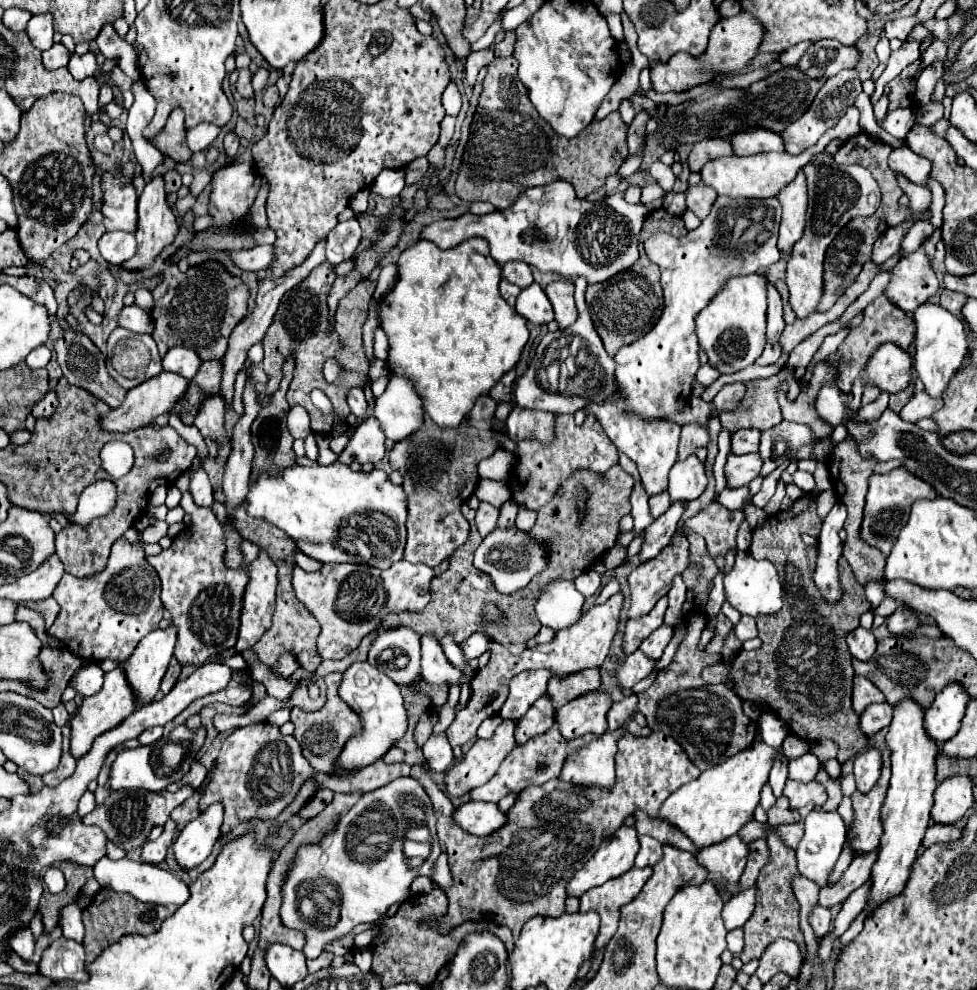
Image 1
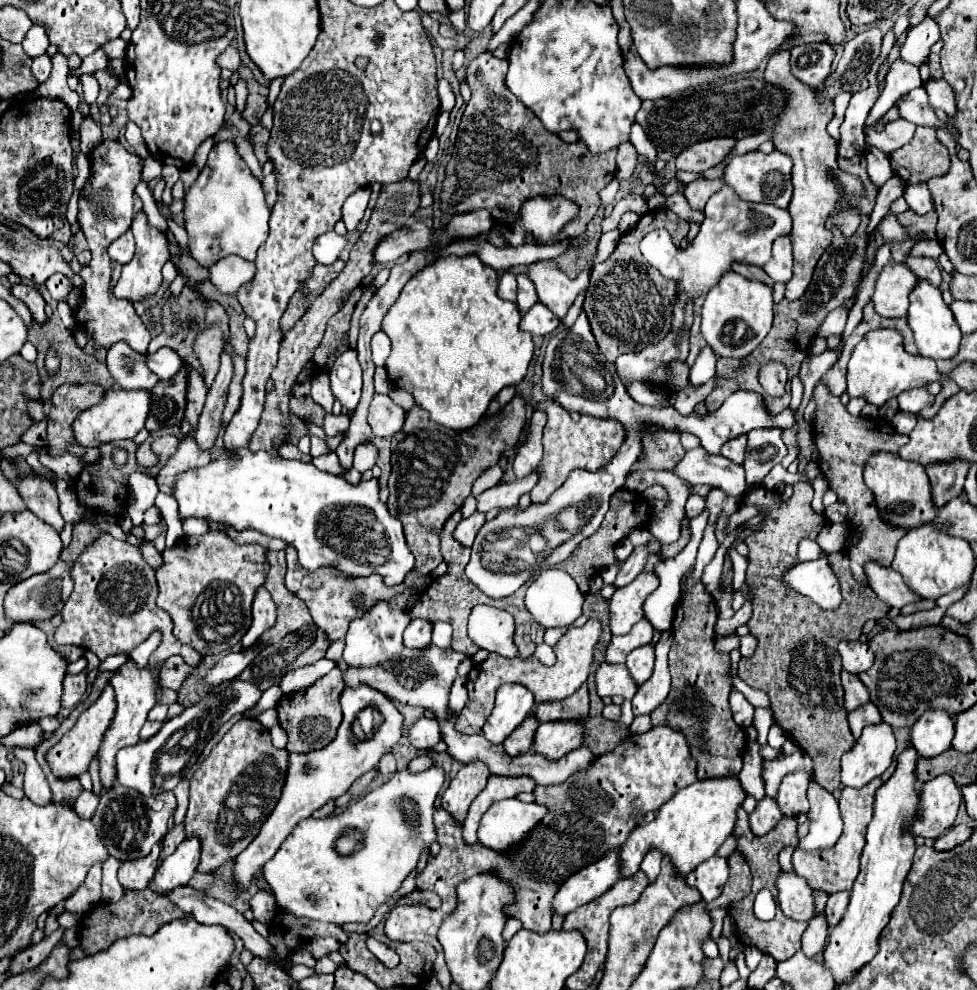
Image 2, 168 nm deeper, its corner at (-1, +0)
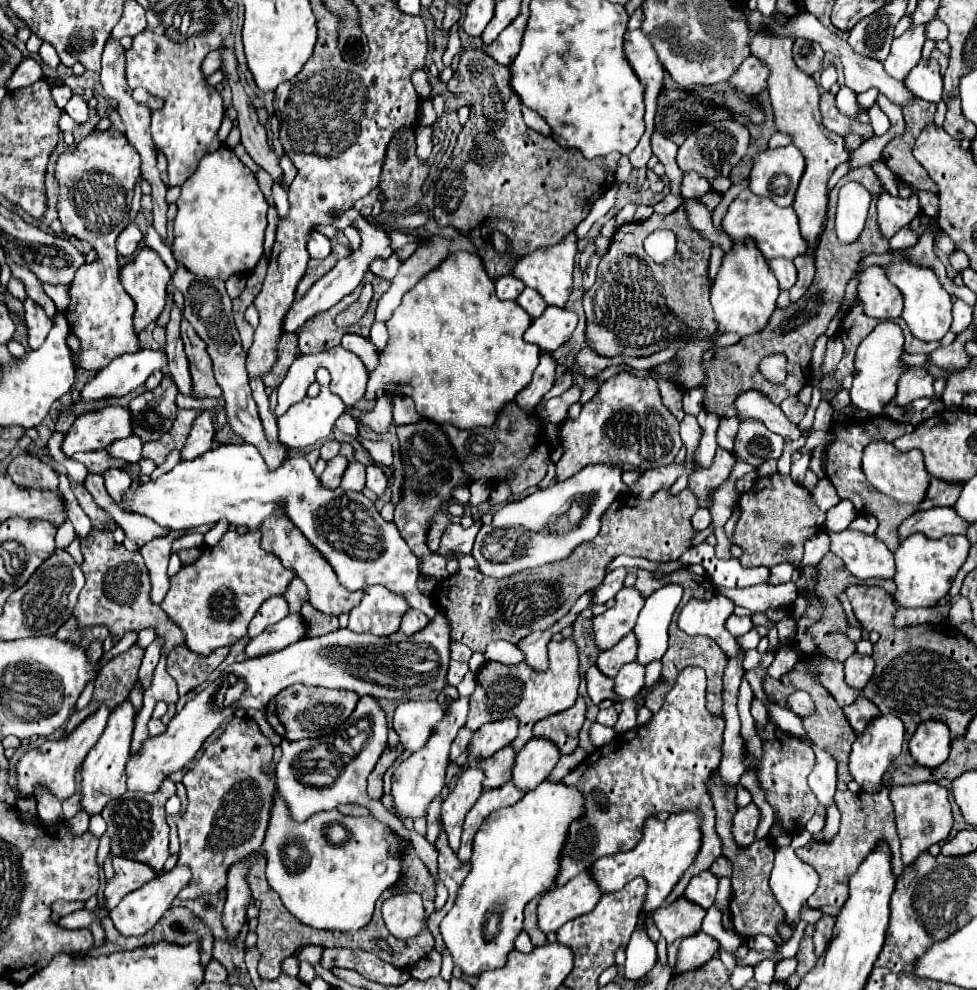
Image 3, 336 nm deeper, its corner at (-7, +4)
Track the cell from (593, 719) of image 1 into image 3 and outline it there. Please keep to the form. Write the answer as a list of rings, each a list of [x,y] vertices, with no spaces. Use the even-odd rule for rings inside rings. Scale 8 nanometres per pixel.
[[[532,737],[522,751],[516,755],[512,781],[518,789],[534,789],[538,783],[542,783],[552,769],[556,767],[560,759],[560,749],[550,739],[538,739]]]

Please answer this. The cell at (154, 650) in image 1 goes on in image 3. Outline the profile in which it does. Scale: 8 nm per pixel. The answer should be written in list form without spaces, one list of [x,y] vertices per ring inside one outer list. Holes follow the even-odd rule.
[[[126,699],[118,707],[114,707],[114,711],[110,713],[106,731],[102,733],[102,737],[90,749],[86,761],[82,763],[82,769],[80,769],[82,777],[84,777],[82,783],[80,783],[82,809],[86,809],[90,815],[100,813],[108,801],[112,801],[114,797],[120,797],[122,793],[126,793],[124,765],[126,765],[128,755],[130,755],[130,741],[132,741],[134,721],[136,721],[136,709],[134,709],[130,699]]]

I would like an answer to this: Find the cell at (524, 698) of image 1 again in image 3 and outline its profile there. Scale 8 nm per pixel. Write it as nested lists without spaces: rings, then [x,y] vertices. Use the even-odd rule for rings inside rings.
[[[504,717],[488,721],[472,735],[470,757],[492,757],[498,749],[510,745],[518,733],[518,717]]]

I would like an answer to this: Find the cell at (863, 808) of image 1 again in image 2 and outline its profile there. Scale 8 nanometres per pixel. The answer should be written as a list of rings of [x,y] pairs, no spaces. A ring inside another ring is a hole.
[[[876,777],[876,779],[872,779],[872,783],[868,783],[862,789],[852,789],[852,787],[842,789],[838,803],[840,803],[840,815],[844,821],[844,833],[840,835],[840,841],[836,841],[836,845],[832,849],[824,849],[824,853],[802,853],[802,849],[794,851],[792,865],[798,875],[806,877],[806,881],[810,883],[812,889],[824,891],[826,895],[852,889],[852,883],[860,871],[858,859],[860,859],[862,847],[866,843],[866,827],[872,819],[874,797],[876,797],[876,791],[880,785],[882,785],[882,781],[880,781],[880,777]]]

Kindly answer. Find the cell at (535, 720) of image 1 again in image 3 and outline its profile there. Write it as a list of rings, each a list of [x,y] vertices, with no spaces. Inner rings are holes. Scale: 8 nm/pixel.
[[[506,745],[504,749],[500,749],[492,757],[488,757],[480,765],[480,769],[486,773],[484,787],[500,787],[506,781],[510,781],[512,779],[514,761],[516,761],[516,751],[514,751],[512,745]]]

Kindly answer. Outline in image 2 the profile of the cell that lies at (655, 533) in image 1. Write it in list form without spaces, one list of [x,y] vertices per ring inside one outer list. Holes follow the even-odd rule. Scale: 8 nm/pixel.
[[[636,547],[634,553],[620,565],[620,571],[618,571],[616,579],[614,579],[614,587],[620,589],[620,587],[628,585],[630,581],[634,581],[636,575],[644,571],[646,561],[648,561],[648,551],[644,547]]]

